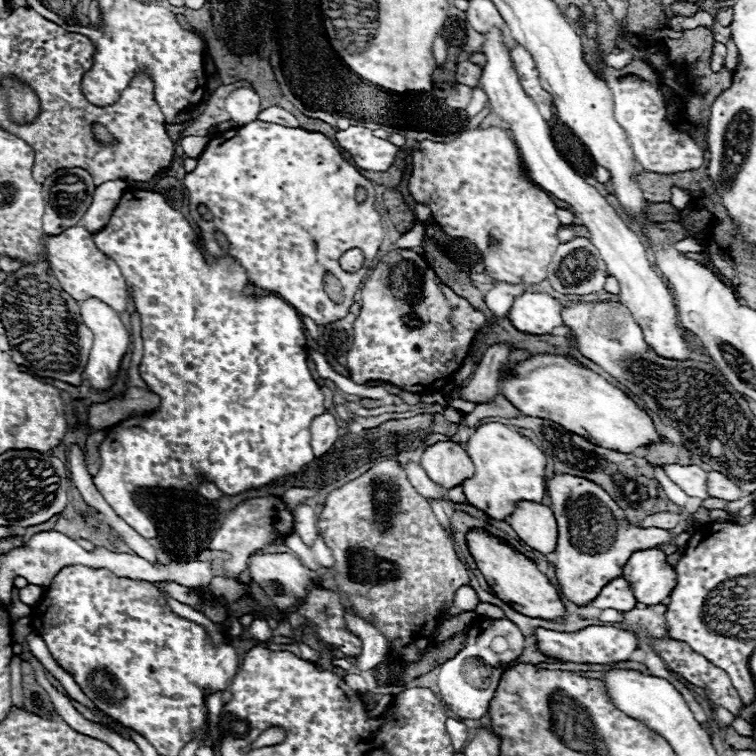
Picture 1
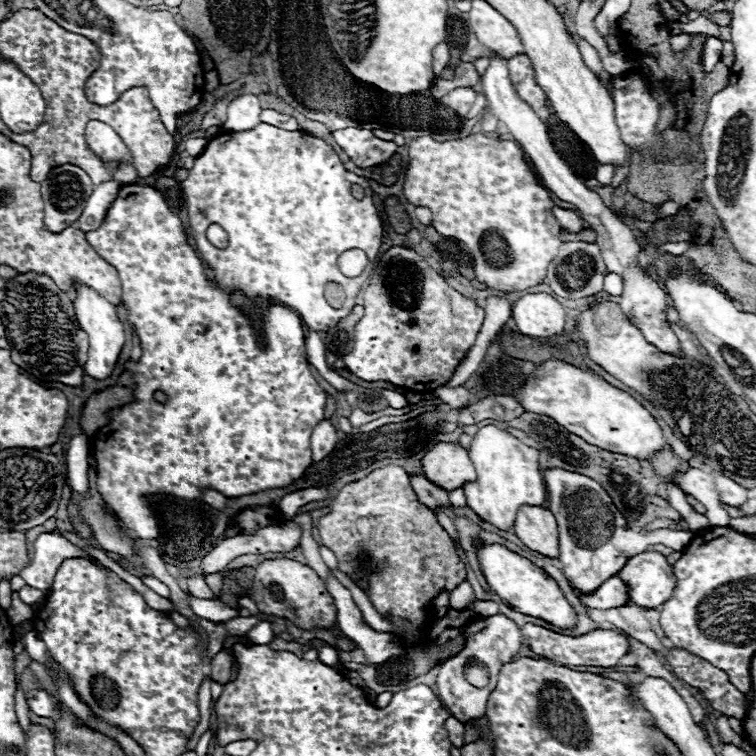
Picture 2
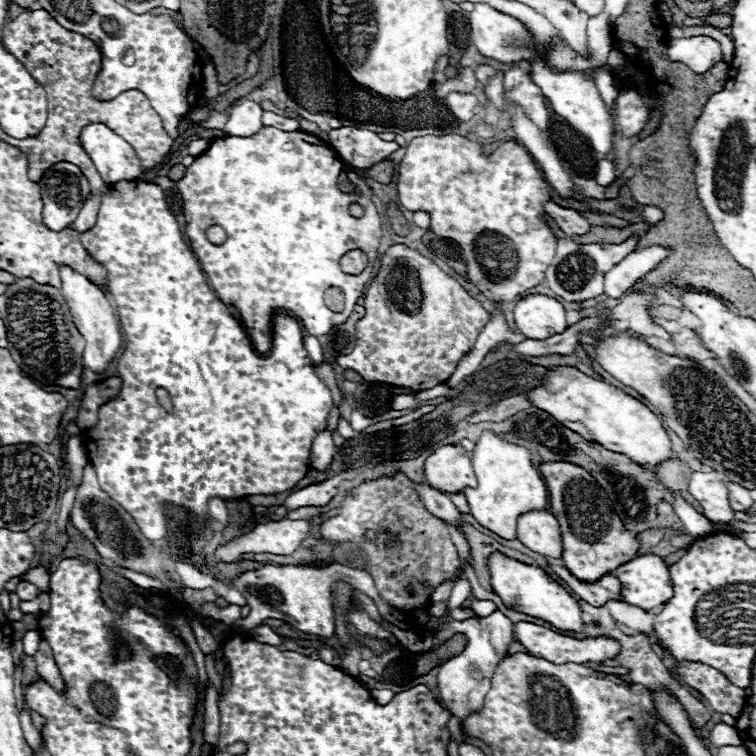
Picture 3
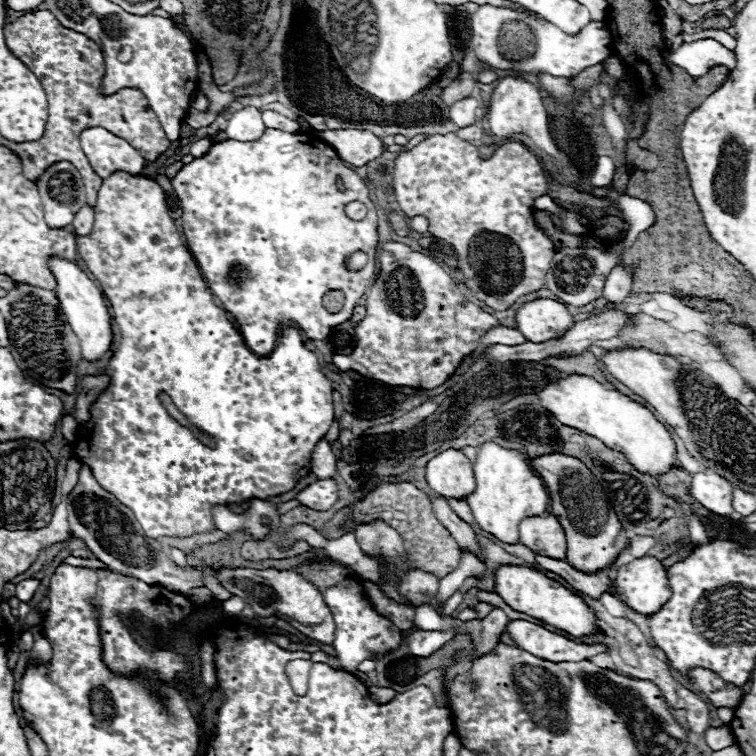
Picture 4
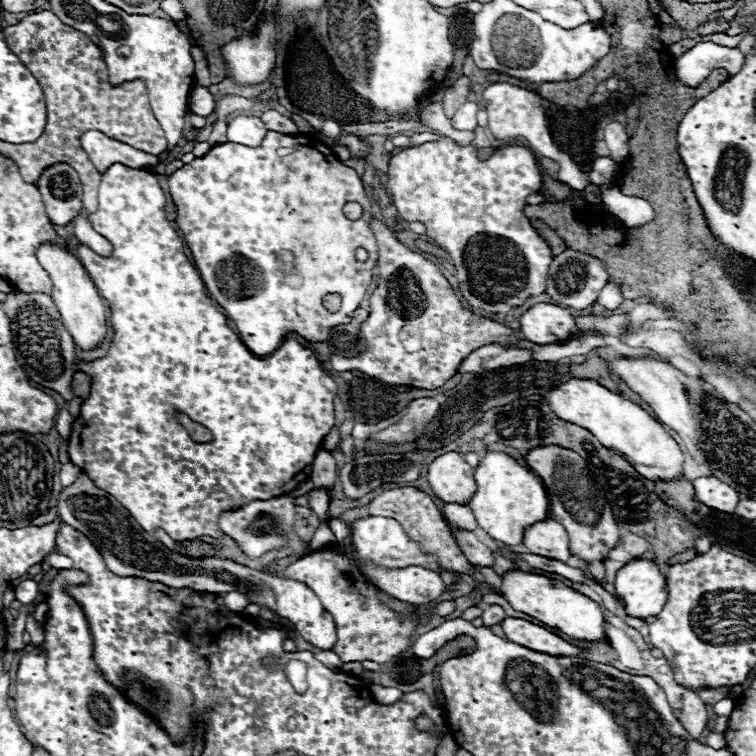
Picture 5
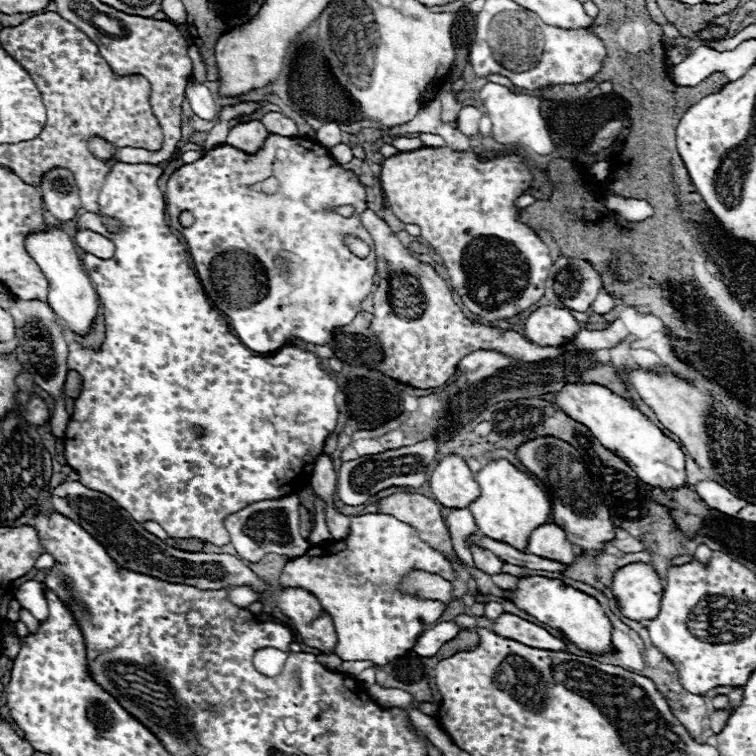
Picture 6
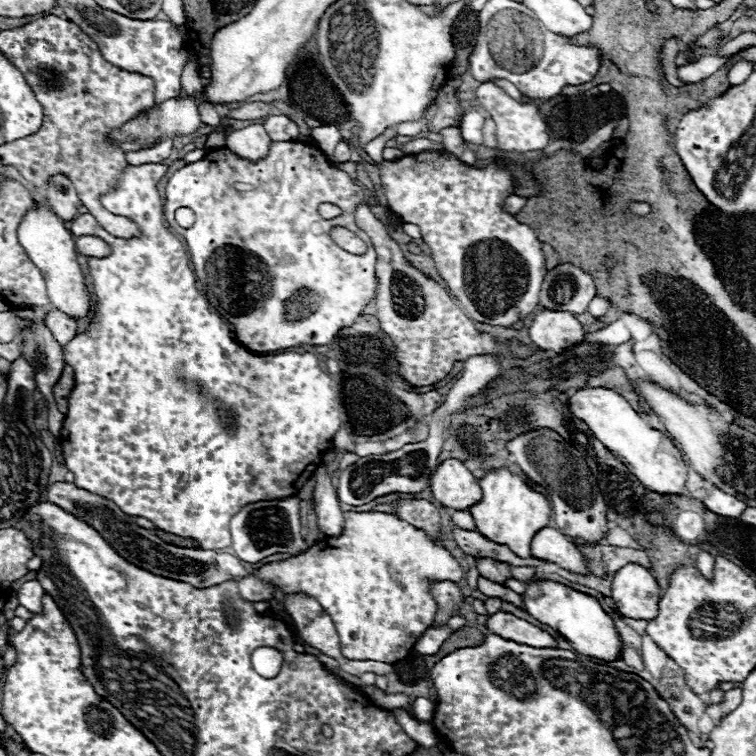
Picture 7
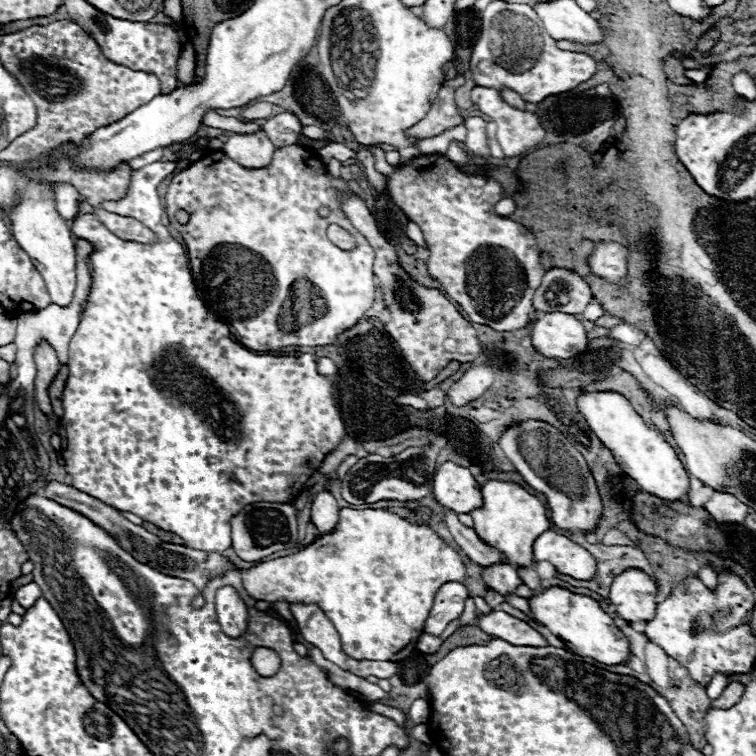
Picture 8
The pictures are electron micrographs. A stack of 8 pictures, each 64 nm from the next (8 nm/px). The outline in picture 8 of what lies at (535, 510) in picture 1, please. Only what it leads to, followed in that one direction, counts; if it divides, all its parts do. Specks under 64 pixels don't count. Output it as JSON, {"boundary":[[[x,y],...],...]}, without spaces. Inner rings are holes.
{"boundary":[[[546,530],[534,542],[534,560],[548,560],[556,566],[560,574],[568,574],[576,580],[592,580],[596,574],[596,562],[582,546],[572,542],[570,538],[556,534],[554,530]]]}

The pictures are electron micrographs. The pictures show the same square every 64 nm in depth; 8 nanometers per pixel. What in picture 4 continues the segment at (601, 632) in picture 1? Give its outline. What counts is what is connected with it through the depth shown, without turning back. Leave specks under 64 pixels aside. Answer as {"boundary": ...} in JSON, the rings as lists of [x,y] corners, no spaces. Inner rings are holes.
{"boundary":[[[512,620],[508,636],[526,652],[550,662],[580,662],[608,650],[606,644],[576,644],[526,620]]]}

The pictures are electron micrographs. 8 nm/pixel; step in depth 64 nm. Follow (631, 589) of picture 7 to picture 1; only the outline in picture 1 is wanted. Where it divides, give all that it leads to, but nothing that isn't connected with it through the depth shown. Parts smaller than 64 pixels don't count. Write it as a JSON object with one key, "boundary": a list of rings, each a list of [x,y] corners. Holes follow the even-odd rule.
{"boundary":[[[660,548],[634,552],[626,562],[622,576],[630,582],[636,600],[646,606],[664,602],[676,586],[674,566],[668,564],[666,554]]]}

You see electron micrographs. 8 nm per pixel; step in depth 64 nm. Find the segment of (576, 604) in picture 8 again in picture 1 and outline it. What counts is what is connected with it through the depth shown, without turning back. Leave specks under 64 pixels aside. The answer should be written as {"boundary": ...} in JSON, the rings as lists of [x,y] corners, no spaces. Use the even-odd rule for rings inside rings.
{"boundary":[[[470,528],[466,532],[466,546],[468,546],[468,552],[472,554],[472,558],[476,560],[478,570],[484,574],[486,582],[494,590],[494,594],[502,602],[514,606],[516,612],[526,614],[530,618],[542,618],[542,620],[556,620],[566,614],[566,610],[558,598],[558,590],[538,570],[536,562],[532,562],[524,554],[518,554],[504,540],[490,536],[482,528]]]}

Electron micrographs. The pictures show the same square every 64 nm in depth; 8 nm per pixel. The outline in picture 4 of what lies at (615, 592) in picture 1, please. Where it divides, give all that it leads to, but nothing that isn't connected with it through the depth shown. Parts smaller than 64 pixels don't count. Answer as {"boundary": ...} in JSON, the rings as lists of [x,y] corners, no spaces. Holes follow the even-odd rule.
{"boundary":[[[538,556],[536,562],[548,570],[548,572],[554,572],[558,576],[562,576],[576,592],[580,594],[586,594],[590,598],[600,598],[604,592],[610,592],[610,578],[608,576],[596,576],[596,574],[582,574],[578,570],[574,570],[570,564],[566,562],[556,562],[554,558],[544,558],[544,556]]]}

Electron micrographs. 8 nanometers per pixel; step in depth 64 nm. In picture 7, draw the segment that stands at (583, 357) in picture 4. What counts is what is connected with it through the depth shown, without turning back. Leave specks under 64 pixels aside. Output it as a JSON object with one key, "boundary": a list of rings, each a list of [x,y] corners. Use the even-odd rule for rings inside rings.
{"boundary":[[[608,368],[608,370],[604,370],[604,372],[596,374],[596,376],[590,376],[590,378],[588,378],[588,386],[590,386],[590,388],[602,386],[602,388],[616,390],[620,396],[624,396],[624,398],[630,402],[630,406],[632,406],[634,410],[642,412],[640,398],[638,398],[638,394],[634,392],[634,386],[630,384],[630,380],[626,378],[626,374],[624,374],[622,368],[614,368],[614,370]]]}

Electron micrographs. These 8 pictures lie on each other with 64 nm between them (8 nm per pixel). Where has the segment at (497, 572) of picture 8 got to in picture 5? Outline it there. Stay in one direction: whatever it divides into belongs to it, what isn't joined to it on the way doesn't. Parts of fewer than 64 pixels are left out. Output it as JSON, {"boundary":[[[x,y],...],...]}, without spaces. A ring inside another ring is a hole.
{"boundary":[[[452,530],[452,536],[456,538],[462,554],[472,562],[472,564],[480,564],[480,566],[492,566],[494,558],[488,546],[484,546],[474,532],[470,530]]]}

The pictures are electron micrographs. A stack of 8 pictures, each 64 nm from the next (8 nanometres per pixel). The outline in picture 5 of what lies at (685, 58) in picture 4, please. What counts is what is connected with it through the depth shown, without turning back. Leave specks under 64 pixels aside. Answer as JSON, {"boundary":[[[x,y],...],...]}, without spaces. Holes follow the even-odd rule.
{"boundary":[[[698,42],[674,60],[678,80],[684,84],[688,82],[690,86],[700,84],[716,68],[726,68],[726,72],[734,76],[742,64],[744,56],[738,48],[718,46],[714,42]]]}

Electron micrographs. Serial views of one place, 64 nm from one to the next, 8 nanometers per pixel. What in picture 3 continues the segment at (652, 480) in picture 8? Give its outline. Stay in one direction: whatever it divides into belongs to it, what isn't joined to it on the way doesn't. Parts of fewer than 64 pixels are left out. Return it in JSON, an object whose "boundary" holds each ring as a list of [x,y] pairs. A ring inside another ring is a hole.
{"boundary":[[[572,366],[550,368],[548,380],[542,386],[526,392],[526,398],[532,406],[552,414],[562,426],[578,432],[582,438],[604,446],[606,450],[626,454],[636,464],[648,464],[656,468],[662,460],[674,456],[670,438],[662,428],[662,422],[654,412],[648,410],[642,402],[628,396],[620,388],[606,384],[604,380],[596,380],[592,376],[582,374]]]}

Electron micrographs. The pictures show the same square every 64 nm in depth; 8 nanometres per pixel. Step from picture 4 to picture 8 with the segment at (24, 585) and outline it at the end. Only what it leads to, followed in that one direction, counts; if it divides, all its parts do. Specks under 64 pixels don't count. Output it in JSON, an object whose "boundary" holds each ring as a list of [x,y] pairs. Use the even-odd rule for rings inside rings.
{"boundary":[[[30,582],[30,584],[26,584],[26,586],[20,586],[20,588],[16,590],[16,594],[14,594],[16,602],[18,602],[20,606],[24,606],[24,608],[32,608],[34,602],[36,602],[40,596],[42,596],[42,592],[40,592],[40,586],[36,586],[36,582]]]}

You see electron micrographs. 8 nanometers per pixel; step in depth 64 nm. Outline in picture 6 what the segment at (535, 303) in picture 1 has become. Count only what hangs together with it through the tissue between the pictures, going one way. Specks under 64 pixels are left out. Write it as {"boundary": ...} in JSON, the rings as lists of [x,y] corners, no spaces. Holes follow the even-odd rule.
{"boundary":[[[540,306],[524,320],[524,334],[538,346],[564,346],[580,332],[578,320],[556,306]]]}

